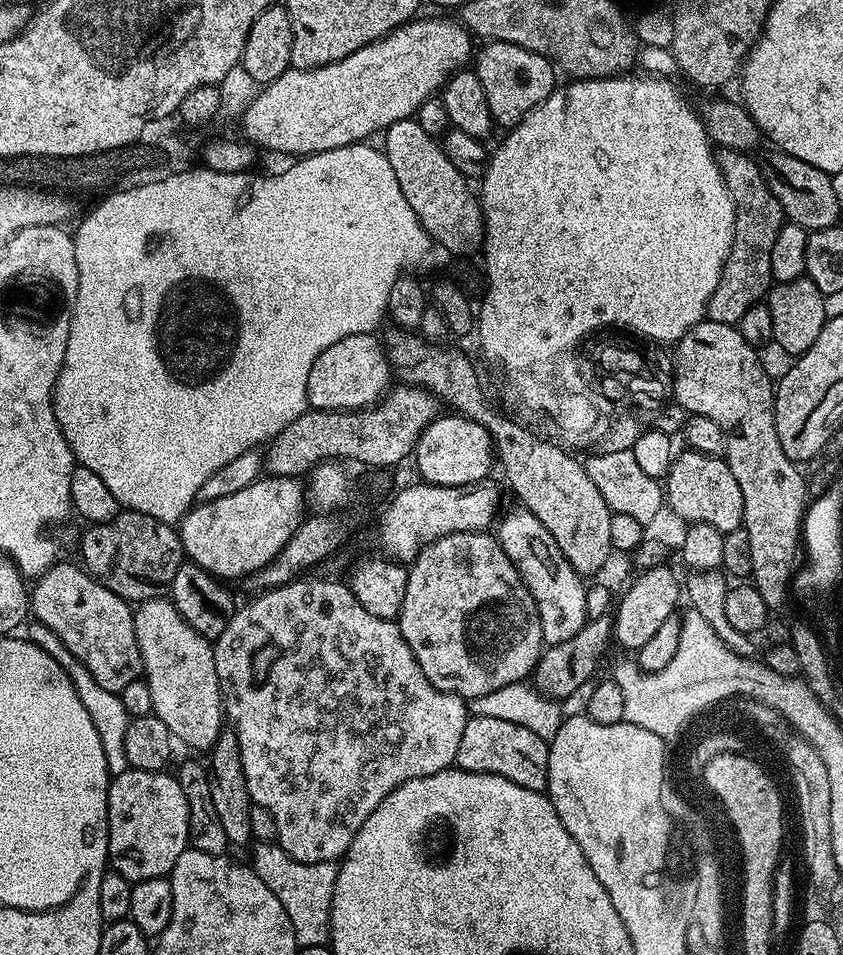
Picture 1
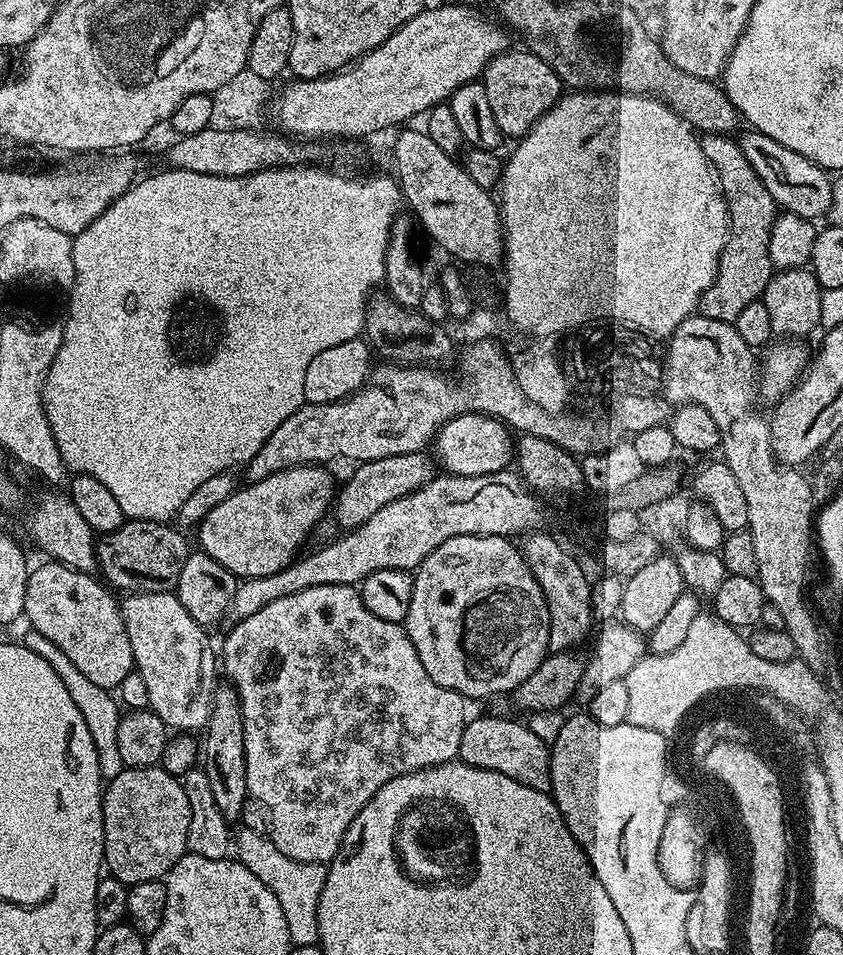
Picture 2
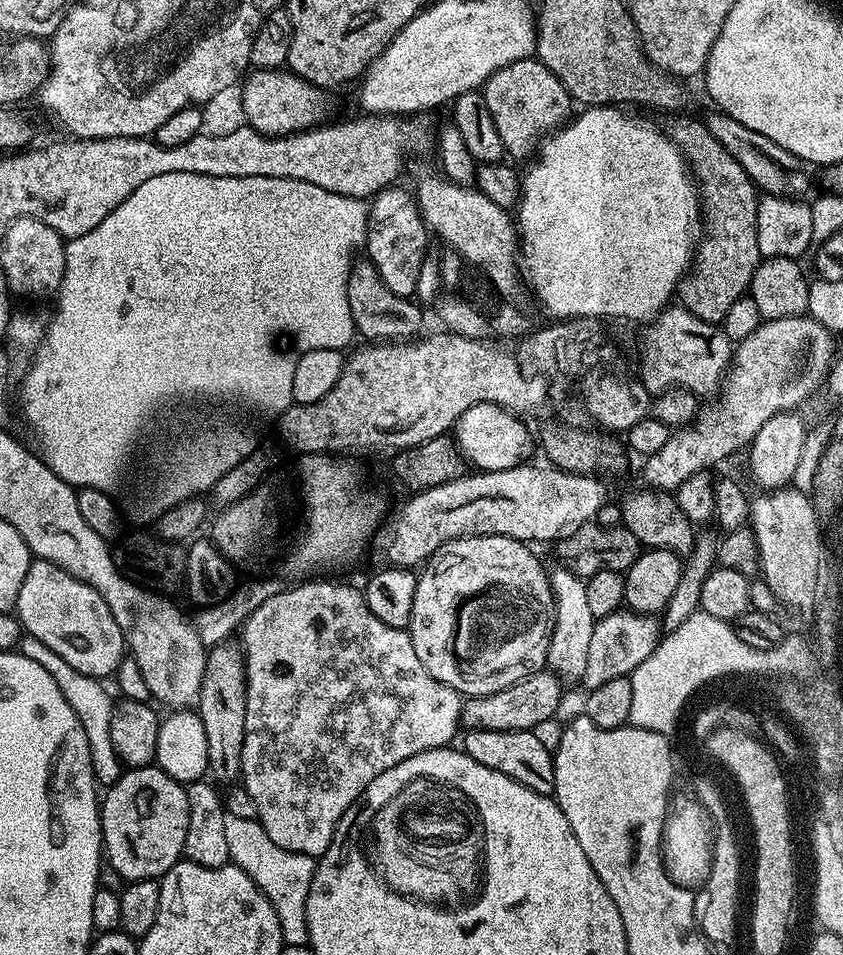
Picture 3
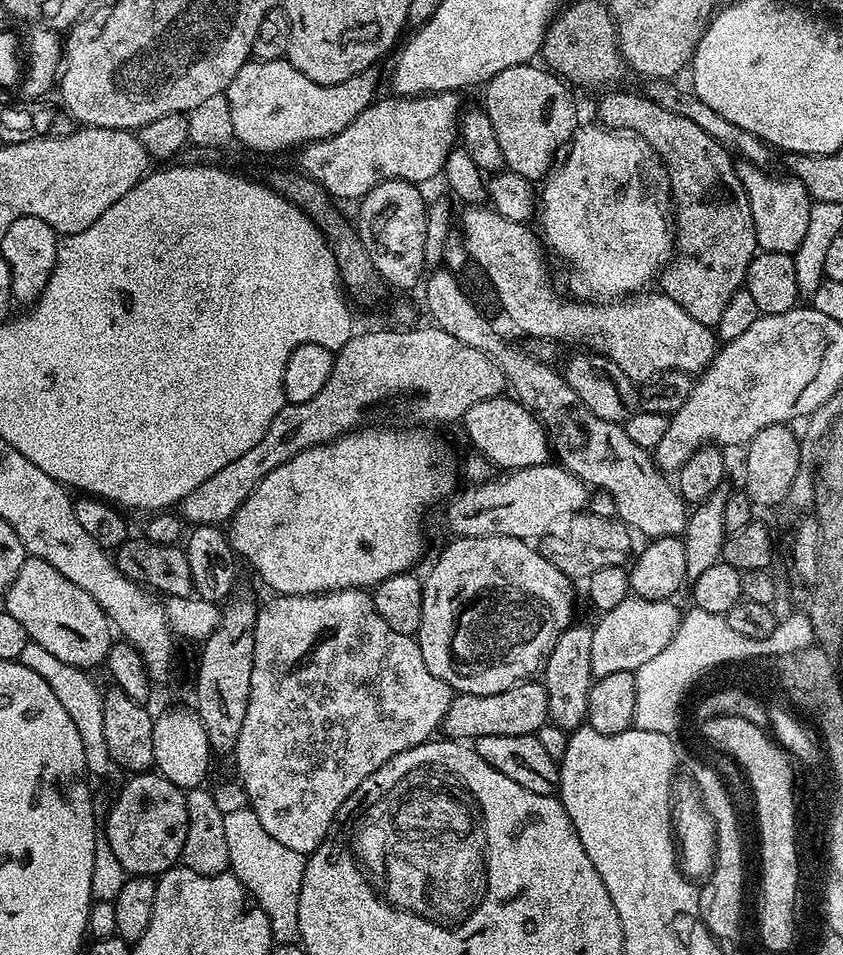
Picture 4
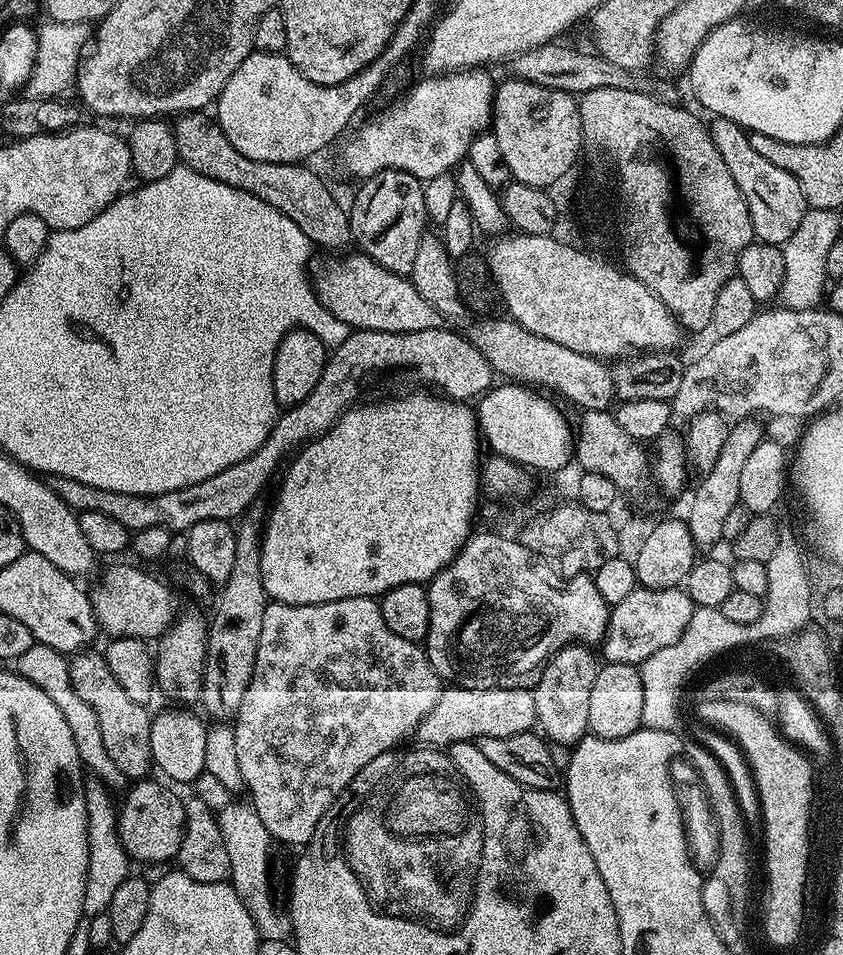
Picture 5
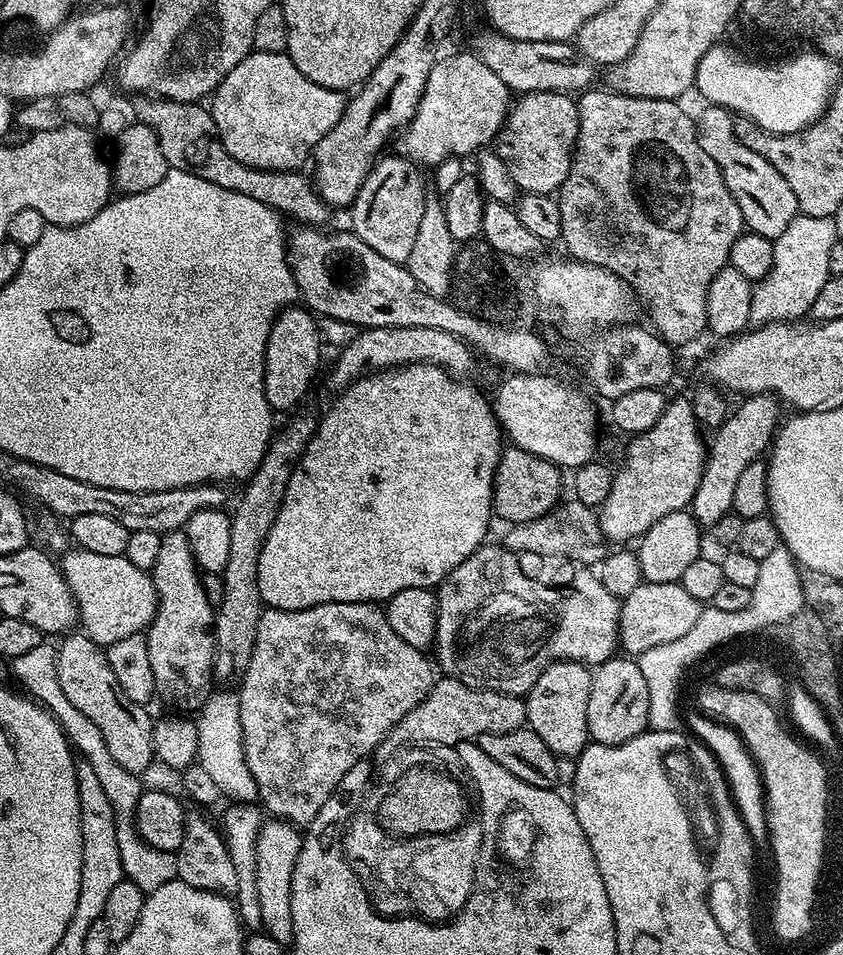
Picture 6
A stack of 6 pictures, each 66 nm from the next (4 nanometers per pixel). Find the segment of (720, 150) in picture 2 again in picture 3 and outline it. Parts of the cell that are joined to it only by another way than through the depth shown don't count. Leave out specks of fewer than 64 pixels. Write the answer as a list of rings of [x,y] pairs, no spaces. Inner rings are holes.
[[[672,118],[668,125],[666,125],[666,131],[668,137],[671,138],[676,144],[677,148],[679,148],[680,153],[684,155],[684,159],[688,161],[688,167],[694,177],[695,183],[698,185],[698,195],[700,198],[700,202],[702,205],[702,239],[698,244],[698,251],[694,256],[694,271],[679,285],[678,288],[678,300],[683,307],[687,308],[689,312],[693,312],[695,316],[698,318],[702,318],[706,322],[710,322],[714,325],[719,325],[726,318],[726,310],[730,310],[730,306],[734,306],[734,302],[738,302],[738,298],[740,296],[745,295],[752,287],[752,279],[754,278],[754,274],[756,273],[756,268],[760,265],[761,262],[761,254],[758,250],[758,230],[756,229],[756,205],[758,203],[758,189],[756,185],[753,184],[751,178],[748,176],[746,170],[742,168],[726,152],[725,147],[719,144],[710,134],[710,130],[708,130],[703,123],[698,119],[696,120],[676,120],[680,118]]]

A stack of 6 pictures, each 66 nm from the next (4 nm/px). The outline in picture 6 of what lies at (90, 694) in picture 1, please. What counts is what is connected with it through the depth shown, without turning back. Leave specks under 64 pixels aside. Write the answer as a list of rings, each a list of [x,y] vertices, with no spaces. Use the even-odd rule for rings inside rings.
[[[45,642],[34,646],[34,650],[29,650],[26,654],[18,654],[18,658],[10,662],[11,679],[16,679],[21,684],[19,687],[31,699],[43,704],[52,713],[69,744],[78,753],[79,759],[90,762],[94,774],[98,774],[102,790],[106,798],[110,798],[110,806],[114,806],[118,830],[118,854],[122,854],[122,870],[126,879],[134,882],[134,886],[138,886],[145,894],[158,890],[158,886],[166,886],[166,882],[177,879],[176,858],[173,853],[158,850],[140,839],[136,829],[136,807],[138,798],[146,790],[145,785],[140,785],[141,777],[137,773],[127,772],[122,766],[118,766],[118,762],[114,762],[110,750],[106,750],[106,742],[98,726],[94,726],[94,722],[90,722],[90,718],[86,718],[82,710],[77,710],[70,703],[70,698],[66,698],[66,693],[58,683],[56,648],[50,644]]]

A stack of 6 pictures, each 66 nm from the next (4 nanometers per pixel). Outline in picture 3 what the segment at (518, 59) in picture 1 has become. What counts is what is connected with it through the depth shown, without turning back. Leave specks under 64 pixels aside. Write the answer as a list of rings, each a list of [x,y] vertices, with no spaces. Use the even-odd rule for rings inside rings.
[[[538,58],[502,66],[502,70],[490,74],[482,91],[486,106],[490,109],[490,118],[494,118],[494,127],[498,129],[498,138],[502,138],[505,153],[513,156],[513,161],[523,156],[531,157],[544,137],[555,132],[569,119],[573,111],[571,108],[574,108],[574,101],[568,95],[566,86],[562,86],[562,82],[558,82],[555,74]]]

